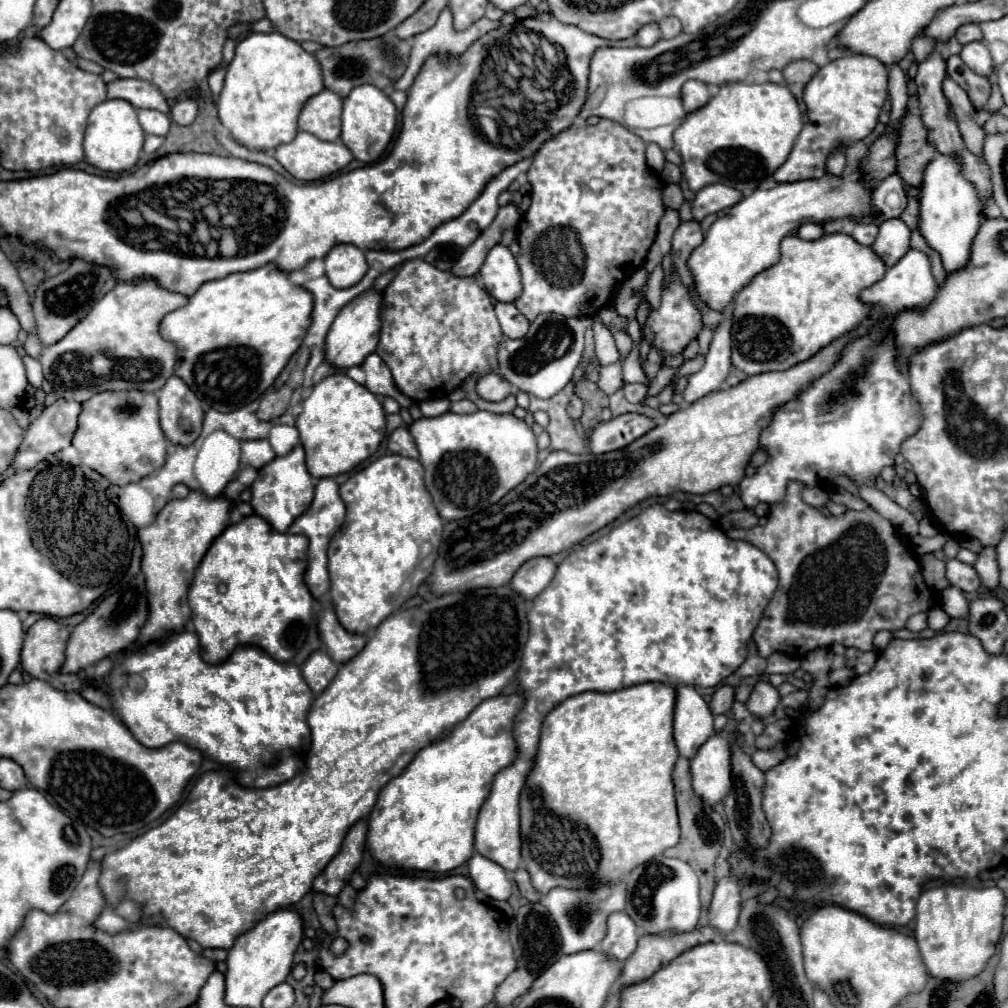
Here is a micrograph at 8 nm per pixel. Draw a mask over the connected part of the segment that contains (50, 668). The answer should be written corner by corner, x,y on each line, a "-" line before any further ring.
42,618
32,624
20,652
22,670
32,678
50,682
64,662
66,640
68,628
54,618

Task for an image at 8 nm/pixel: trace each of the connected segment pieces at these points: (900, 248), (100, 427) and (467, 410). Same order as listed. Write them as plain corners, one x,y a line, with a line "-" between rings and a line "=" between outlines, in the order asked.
900,218
882,222
872,250
882,258
886,266
894,266
910,250
910,228
=
100,392
82,402
78,430
72,440
82,462
114,486
140,482
166,460
166,438
158,422
158,400
150,392
=
466,398
450,404
450,412
454,412
454,414
472,414
472,412
476,412
476,410
478,410
476,404
474,404
472,400
466,400

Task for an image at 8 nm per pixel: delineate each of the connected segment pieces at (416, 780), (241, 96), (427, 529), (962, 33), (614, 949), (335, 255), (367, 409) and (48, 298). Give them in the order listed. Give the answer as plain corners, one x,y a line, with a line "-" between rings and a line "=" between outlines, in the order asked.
516,692
484,700
448,738
422,748
404,772
380,790
378,802
368,818
368,848
376,860
398,868
450,872
474,854
476,814
484,798
488,798
488,786
492,786
492,778
516,758
516,738
512,738
516,710
520,710
520,694
=
252,32
250,36
236,46
236,56
226,68
224,88
216,108
220,122
240,146
252,152
264,152
292,142
298,134
296,120
304,102
324,90
324,84
320,64
298,42
278,32
=
386,454
352,474
340,486
340,496
346,504
346,520
328,548
330,600
340,624
348,632
368,634
384,618
394,614
406,600
410,600
418,592
418,586
432,572
432,562
436,560
444,520
440,518
440,514
436,514
432,496
424,486
424,468
420,466
420,462
398,454
=
964,24
956,30
956,38
960,44
968,44
974,40
982,40
982,30
978,24
=
626,912
610,914
608,930
598,944
598,950
602,954
608,954
610,958
616,958
618,962
624,962
632,956
636,944
638,944
638,928
632,922
632,918
628,918
=
352,244
334,246
324,258
324,266
326,266
326,276
330,274
328,280
336,288
348,288
358,284
368,270
364,252
=
334,374
310,388
302,400
296,428
306,452
308,472
314,478
326,478
350,472
378,450
386,430
386,414
378,396
346,374
=
72,260
64,272
44,280
34,292
34,316
40,342
50,346
62,340
90,312
92,304
114,288
114,284
116,280
108,268
86,264
84,260

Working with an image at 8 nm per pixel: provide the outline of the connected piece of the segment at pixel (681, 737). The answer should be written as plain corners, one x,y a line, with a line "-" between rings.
676,686
674,740
682,756
692,758
714,734
712,712
692,686

